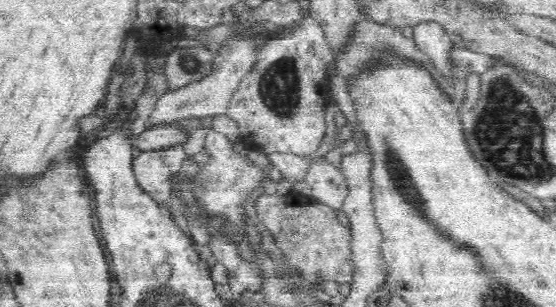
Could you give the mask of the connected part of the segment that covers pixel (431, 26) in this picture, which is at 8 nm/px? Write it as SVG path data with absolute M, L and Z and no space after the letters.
M418 21L416 25L413 25L411 27L413 27L412 41L415 43L415 46L417 46L417 48L419 48L419 50L421 50L423 53L429 55L429 57L434 61L435 67L443 71L444 75L447 76L447 78L450 80L448 73L455 71L450 71L449 64L447 64L447 51L449 51L449 47L451 47L453 41L450 40L449 35L445 32L445 29L435 21Z

